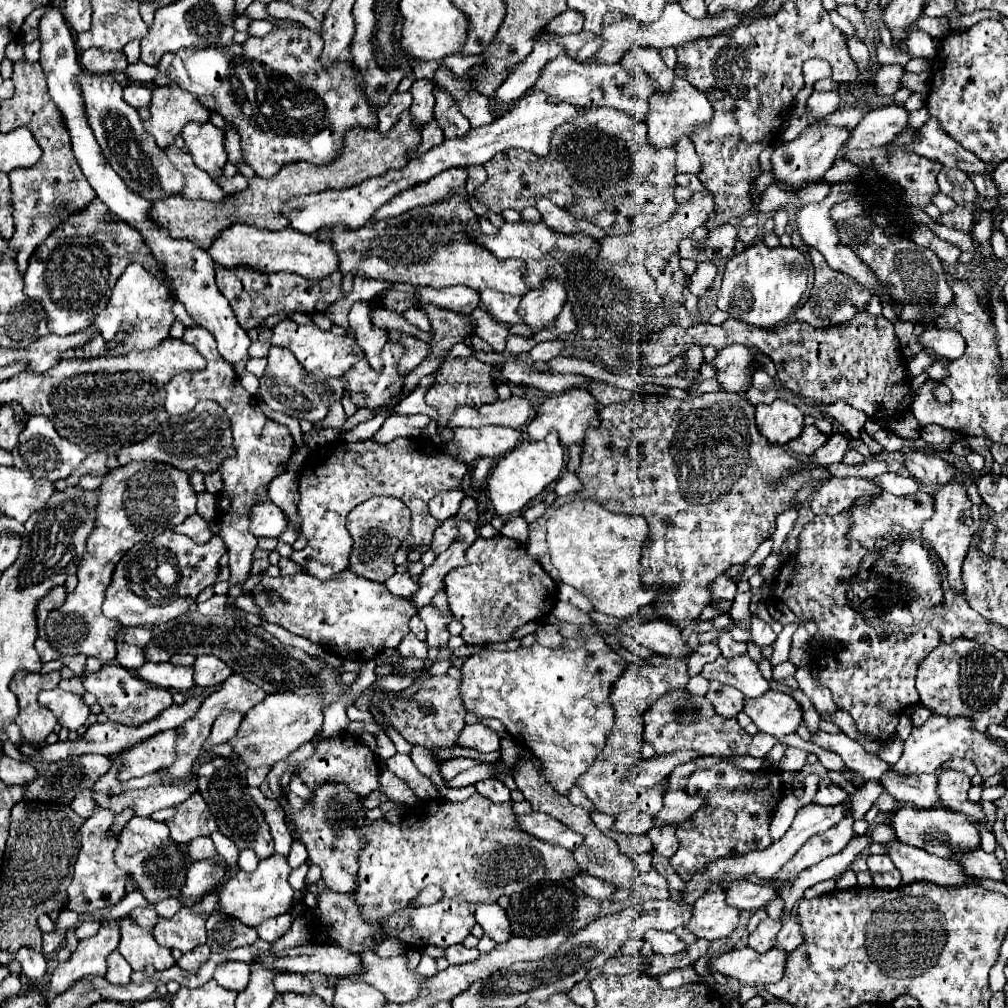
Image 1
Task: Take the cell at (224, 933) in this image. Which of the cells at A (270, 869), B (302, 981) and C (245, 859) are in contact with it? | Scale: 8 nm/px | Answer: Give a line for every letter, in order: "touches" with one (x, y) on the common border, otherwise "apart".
A: touches (235, 917)
B: apart
C: apart

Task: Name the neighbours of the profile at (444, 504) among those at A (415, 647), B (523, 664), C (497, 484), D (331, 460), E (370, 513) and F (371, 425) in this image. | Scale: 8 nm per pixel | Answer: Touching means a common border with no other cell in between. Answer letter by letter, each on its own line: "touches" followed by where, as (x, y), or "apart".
A: apart
B: apart
C: apart
D: touches (436, 496)
E: apart
F: apart

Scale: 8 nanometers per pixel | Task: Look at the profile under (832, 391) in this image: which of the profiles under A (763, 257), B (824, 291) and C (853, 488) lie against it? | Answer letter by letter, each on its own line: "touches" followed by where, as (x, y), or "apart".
A: touches (755, 325)
B: touches (829, 325)
C: apart

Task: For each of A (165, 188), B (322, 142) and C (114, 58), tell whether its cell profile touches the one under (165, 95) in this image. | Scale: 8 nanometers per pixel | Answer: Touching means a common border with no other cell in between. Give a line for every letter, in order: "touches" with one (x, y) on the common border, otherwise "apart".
A: touches (152, 137)
B: touches (186, 91)
C: apart

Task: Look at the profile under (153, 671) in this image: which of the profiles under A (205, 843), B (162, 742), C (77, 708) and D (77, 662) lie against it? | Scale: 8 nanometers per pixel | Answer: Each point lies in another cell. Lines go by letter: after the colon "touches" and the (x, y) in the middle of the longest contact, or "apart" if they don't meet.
A: apart
B: apart
C: apart
D: apart

